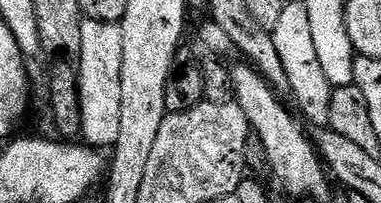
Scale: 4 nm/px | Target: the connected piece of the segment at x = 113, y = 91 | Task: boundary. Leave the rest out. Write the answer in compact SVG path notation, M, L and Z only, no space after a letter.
M84 20L81 27L79 102L82 140L92 147L114 146L121 127L121 31L113 23Z

